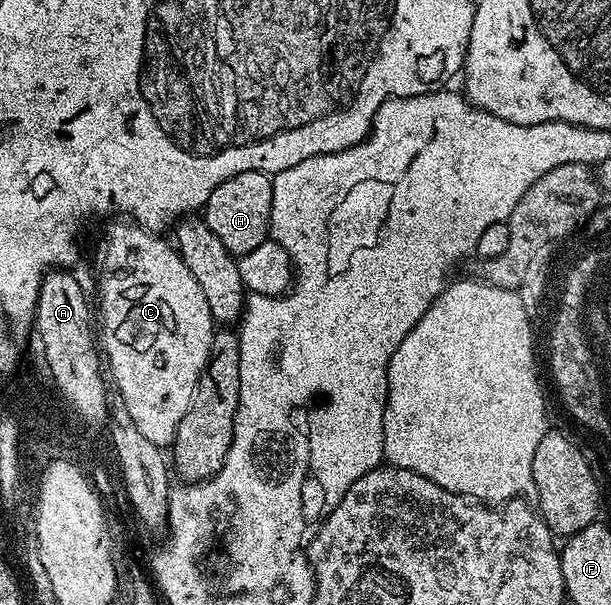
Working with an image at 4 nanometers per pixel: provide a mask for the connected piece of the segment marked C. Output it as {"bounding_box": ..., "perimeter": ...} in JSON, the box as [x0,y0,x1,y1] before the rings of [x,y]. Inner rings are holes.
{"bounding_box":[99,222,215,450],"perimeter":[[[119,222],[114,229],[109,262],[105,264],[104,285],[99,289],[99,344],[107,361],[108,373],[110,370],[117,383],[120,403],[124,404],[127,414],[131,414],[140,432],[150,442],[155,442],[155,446],[165,450],[172,445],[179,422],[183,422],[183,414],[187,414],[197,393],[199,378],[209,363],[215,321],[195,274],[187,270],[187,262],[176,247],[170,241],[168,244],[161,239],[165,238],[149,232],[136,222]]]}

